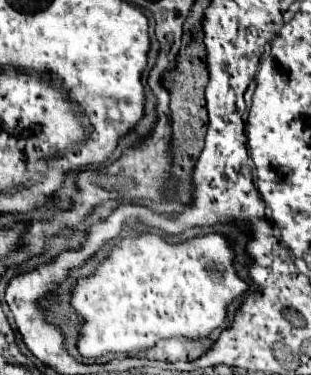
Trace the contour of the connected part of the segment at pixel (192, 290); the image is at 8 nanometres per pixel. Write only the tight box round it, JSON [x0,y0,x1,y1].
[71,233,247,357]

